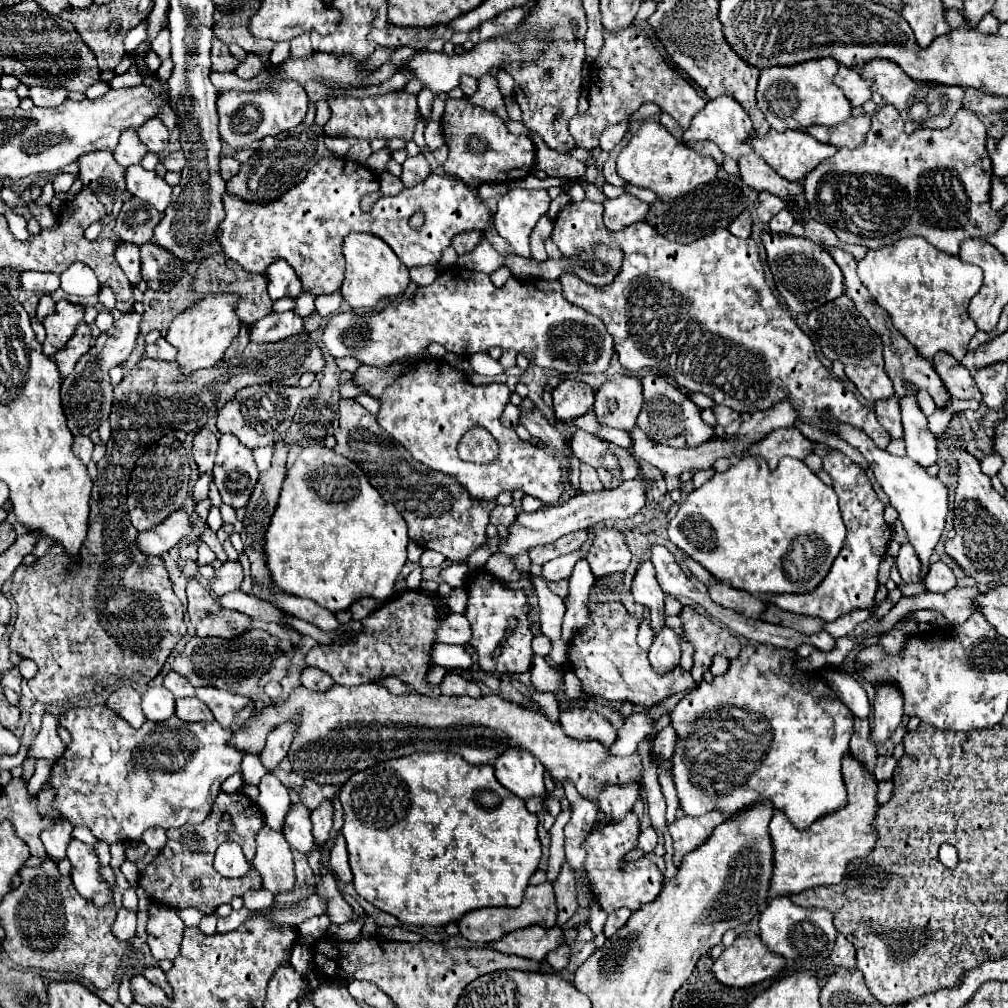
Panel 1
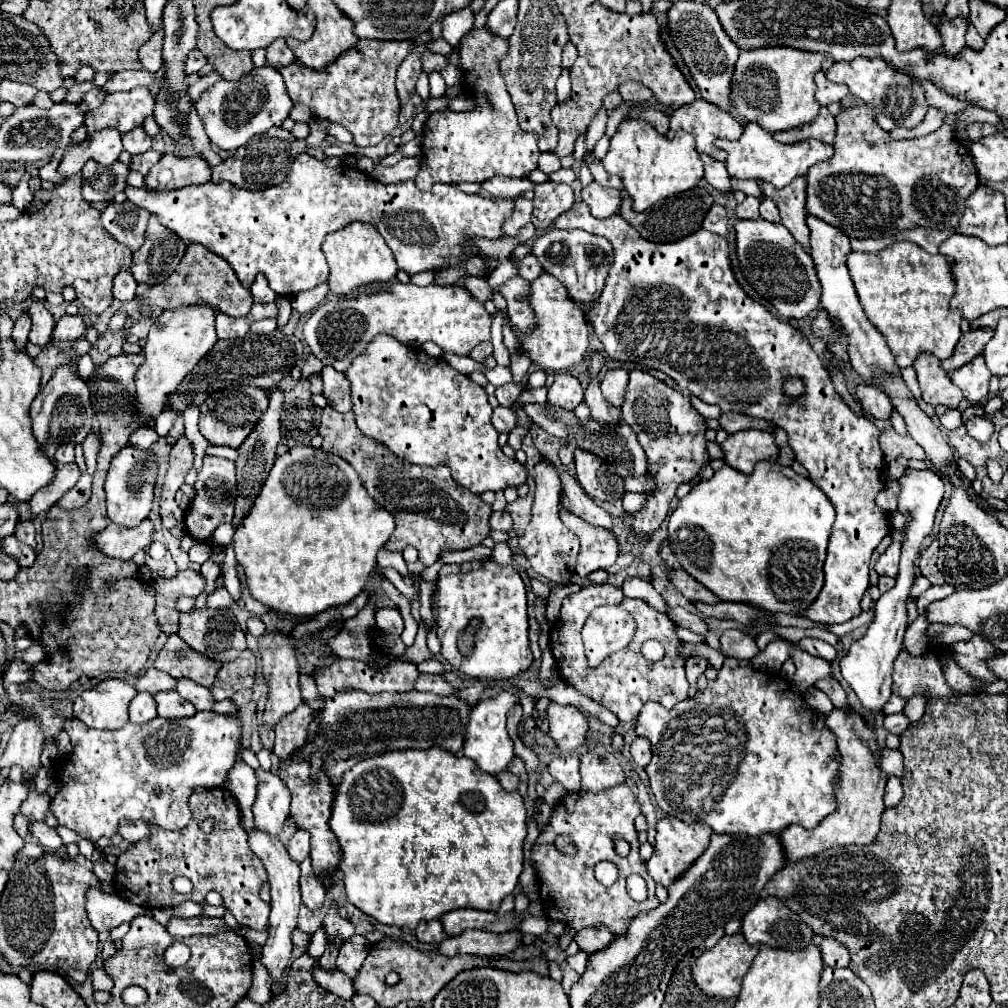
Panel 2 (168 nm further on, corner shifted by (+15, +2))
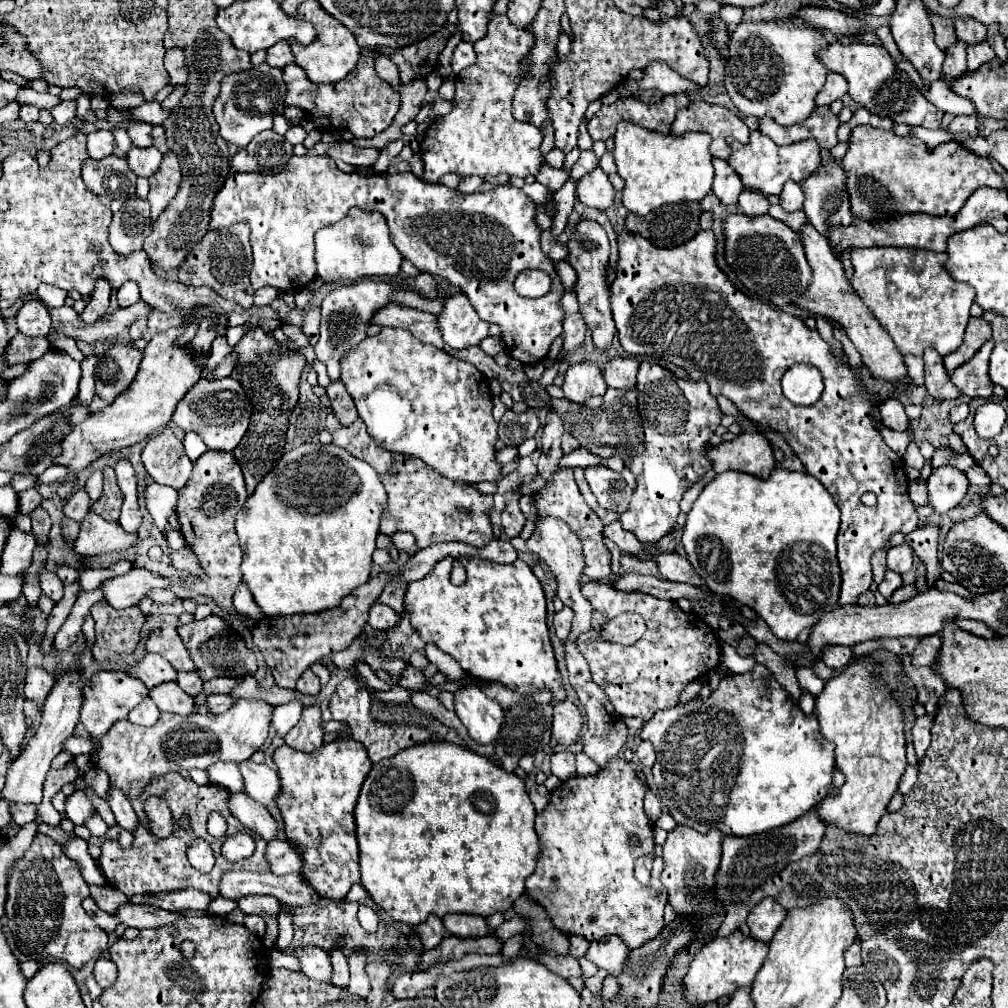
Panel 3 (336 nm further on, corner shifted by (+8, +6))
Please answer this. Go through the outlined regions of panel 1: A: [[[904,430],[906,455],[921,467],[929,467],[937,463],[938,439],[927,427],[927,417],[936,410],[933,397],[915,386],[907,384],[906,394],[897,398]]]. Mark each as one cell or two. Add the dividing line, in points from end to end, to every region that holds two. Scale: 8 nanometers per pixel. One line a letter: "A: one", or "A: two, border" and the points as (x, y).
A: two, border (918, 391), (916, 394), (918, 405), (926, 417)

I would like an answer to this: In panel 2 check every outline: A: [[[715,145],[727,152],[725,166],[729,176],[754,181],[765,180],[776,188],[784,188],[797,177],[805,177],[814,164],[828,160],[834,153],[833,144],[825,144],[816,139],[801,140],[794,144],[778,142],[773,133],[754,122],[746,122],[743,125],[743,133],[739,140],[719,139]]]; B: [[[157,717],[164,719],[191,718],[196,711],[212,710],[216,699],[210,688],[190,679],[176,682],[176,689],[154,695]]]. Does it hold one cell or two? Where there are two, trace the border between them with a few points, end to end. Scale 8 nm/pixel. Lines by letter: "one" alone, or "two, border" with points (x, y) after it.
A: one
B: two, border (174, 690), (187, 699), (197, 710)

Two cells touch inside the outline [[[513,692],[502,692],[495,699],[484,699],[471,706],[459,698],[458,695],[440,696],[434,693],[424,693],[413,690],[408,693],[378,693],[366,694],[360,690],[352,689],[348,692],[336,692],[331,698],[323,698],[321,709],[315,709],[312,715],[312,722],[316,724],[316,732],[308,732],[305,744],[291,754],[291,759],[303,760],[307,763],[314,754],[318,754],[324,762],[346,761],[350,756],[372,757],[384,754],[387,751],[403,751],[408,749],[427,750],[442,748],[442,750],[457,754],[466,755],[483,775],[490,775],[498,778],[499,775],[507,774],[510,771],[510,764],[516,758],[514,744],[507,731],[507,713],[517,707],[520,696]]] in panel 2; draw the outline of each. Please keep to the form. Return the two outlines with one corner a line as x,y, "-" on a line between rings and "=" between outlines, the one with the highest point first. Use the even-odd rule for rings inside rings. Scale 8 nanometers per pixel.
356,689
336,692
331,698
323,698
321,709
313,711
312,722
316,724
316,732
308,732
305,744
295,750
290,758
309,763
310,758
318,754
324,762
328,762
328,756
330,760
338,762
346,761
350,756
365,758
384,754
387,751
427,750
435,747
455,755
462,754
472,707
458,695
440,696
417,690
403,694
388,692
373,695
=
505,691
493,700
481,700
472,707
462,754
476,763
483,775
498,778
499,775
509,773
510,764
516,758
514,744
507,731
507,713
517,707
520,702
517,692

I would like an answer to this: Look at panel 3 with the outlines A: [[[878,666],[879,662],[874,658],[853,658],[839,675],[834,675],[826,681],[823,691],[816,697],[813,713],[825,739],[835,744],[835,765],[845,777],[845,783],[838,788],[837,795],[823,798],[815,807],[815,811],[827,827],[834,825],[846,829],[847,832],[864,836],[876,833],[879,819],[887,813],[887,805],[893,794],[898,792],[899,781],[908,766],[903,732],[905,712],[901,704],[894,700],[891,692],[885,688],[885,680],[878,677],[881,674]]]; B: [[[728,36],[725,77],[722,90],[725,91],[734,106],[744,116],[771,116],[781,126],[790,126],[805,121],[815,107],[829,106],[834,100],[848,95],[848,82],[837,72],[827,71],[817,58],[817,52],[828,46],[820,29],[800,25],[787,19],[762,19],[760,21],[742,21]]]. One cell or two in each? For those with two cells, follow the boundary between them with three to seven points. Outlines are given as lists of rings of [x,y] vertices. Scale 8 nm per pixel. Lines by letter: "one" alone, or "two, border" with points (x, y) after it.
A: one
B: two, border (827, 71), (824, 83), (814, 97), (814, 104), (816, 106)

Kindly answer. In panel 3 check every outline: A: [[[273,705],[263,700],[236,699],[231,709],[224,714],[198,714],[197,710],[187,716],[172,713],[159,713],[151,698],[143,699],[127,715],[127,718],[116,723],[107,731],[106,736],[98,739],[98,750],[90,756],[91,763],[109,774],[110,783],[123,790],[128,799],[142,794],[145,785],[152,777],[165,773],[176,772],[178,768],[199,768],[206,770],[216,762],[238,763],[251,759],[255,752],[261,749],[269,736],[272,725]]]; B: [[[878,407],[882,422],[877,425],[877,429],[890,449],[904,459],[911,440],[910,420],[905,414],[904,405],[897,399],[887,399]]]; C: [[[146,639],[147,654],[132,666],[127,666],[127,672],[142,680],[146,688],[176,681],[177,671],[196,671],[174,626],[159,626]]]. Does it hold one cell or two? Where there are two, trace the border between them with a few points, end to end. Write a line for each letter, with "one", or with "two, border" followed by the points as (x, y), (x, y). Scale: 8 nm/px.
A: two, border (160, 713), (156, 721), (150, 726), (130, 723), (125, 719)
B: two, border (881, 422), (890, 429), (908, 433)
C: two, border (147, 652), (159, 653), (176, 671)

